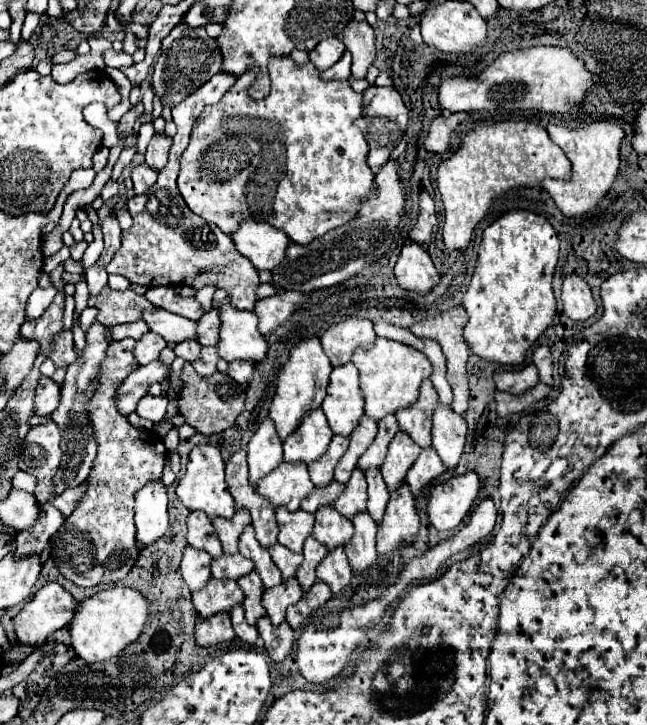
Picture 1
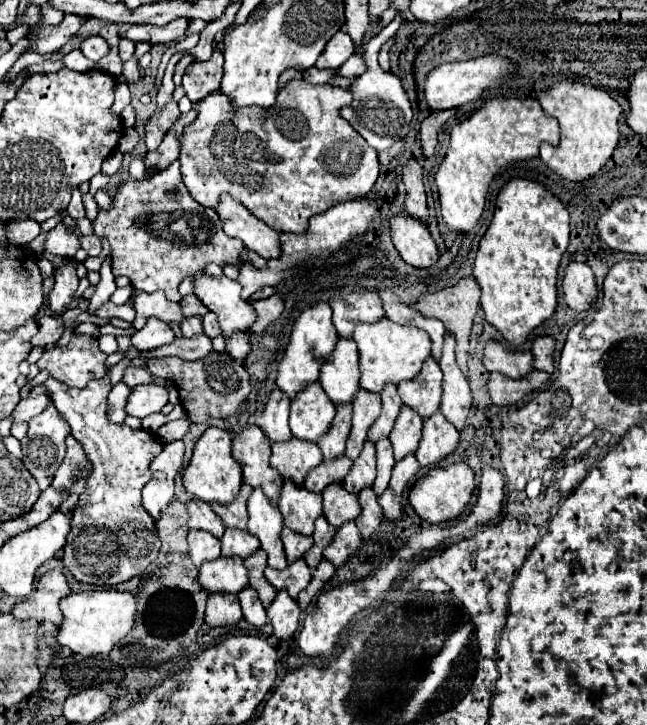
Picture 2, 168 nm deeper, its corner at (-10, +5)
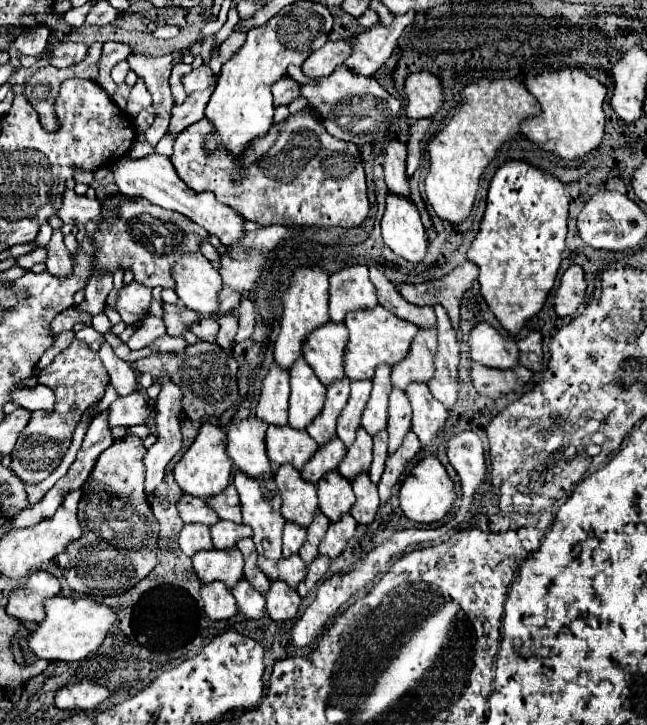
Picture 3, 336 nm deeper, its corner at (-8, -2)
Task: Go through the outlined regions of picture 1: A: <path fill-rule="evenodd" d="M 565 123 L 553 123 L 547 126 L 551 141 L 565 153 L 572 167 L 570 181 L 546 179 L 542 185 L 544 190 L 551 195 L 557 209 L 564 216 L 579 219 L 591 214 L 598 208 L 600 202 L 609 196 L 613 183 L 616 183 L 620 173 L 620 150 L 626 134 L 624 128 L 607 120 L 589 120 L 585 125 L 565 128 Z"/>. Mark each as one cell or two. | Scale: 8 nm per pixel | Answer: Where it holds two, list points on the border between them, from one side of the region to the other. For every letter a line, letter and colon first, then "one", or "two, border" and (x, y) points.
A: one

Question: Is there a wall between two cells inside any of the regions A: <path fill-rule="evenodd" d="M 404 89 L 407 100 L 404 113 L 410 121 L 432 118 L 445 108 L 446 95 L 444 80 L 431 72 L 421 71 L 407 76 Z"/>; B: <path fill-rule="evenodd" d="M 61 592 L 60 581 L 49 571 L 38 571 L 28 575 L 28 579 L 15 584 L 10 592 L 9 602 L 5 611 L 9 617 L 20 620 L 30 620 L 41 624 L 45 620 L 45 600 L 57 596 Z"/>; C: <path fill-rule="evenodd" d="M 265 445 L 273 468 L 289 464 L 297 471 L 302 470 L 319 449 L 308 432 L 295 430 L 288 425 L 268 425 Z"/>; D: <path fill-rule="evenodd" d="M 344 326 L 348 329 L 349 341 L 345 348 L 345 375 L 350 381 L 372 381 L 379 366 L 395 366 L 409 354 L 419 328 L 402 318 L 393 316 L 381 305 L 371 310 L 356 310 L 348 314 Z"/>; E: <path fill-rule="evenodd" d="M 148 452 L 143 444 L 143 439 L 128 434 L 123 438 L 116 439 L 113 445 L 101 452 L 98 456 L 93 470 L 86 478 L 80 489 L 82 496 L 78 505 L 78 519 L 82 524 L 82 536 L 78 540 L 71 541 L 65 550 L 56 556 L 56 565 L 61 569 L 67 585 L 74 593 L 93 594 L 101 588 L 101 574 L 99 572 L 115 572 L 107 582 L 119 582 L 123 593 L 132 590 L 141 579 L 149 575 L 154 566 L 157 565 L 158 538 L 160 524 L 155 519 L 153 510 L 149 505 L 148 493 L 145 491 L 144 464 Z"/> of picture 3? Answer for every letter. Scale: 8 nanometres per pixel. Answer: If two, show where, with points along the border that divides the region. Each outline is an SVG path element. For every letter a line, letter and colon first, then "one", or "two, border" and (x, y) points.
A: one
B: one
C: one
D: one
E: one

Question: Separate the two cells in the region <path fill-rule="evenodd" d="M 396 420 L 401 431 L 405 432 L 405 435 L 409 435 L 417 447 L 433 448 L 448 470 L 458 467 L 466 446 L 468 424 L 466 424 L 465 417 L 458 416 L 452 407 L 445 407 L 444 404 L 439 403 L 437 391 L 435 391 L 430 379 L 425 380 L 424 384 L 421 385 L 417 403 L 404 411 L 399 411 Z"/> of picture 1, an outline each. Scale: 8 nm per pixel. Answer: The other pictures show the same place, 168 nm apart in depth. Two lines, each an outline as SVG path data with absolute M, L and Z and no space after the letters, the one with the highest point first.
M427 379L421 385L417 403L396 415L401 431L422 449L432 448L432 418L437 403L437 391Z
M437 403L432 418L432 448L448 470L458 467L466 446L468 424L452 407Z

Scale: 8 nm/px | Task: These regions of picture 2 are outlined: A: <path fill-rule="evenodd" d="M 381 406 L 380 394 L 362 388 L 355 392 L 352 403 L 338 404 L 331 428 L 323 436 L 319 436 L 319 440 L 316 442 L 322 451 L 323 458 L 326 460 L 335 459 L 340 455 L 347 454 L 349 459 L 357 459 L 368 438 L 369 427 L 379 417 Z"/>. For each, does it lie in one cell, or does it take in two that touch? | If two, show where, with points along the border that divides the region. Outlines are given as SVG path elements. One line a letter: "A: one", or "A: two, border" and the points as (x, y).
A: two, border (352, 403), (350, 430), (345, 441), (345, 453)

